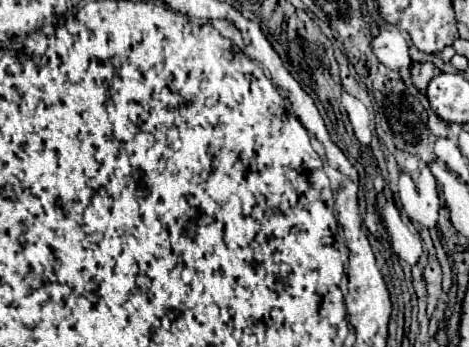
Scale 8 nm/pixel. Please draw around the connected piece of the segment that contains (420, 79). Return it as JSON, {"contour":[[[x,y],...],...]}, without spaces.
{"contour":[[[413,63],[411,65],[411,81],[421,93],[427,91],[427,83],[431,81],[433,75],[435,75],[433,63]]]}

